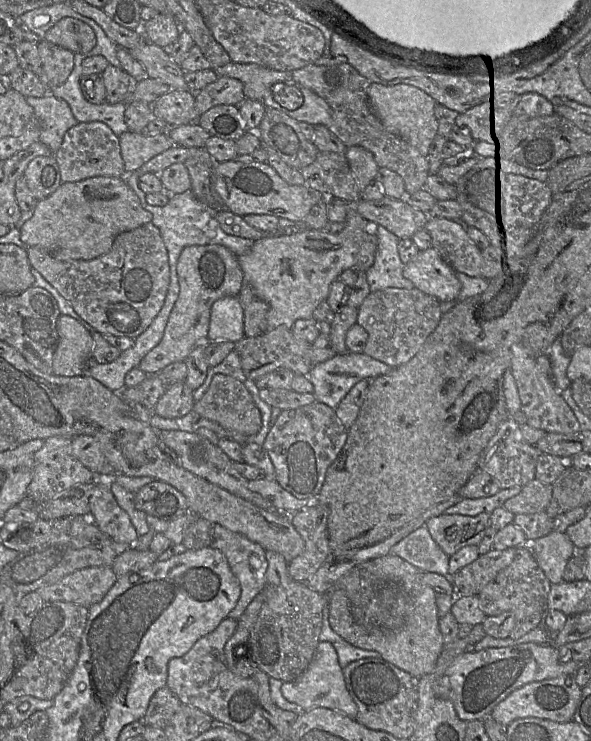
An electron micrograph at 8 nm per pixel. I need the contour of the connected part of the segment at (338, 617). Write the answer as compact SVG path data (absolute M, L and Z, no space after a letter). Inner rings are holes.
M384 555L366 561L356 567L366 568L380 579L388 579L396 583L406 594L406 616L404 625L394 631L384 631L377 628L365 627L354 619L351 613L349 599L344 590L333 588L327 595L329 605L329 623L340 637L351 645L376 651L381 658L395 667L405 671L415 678L431 674L437 659L444 647L439 628L439 611L436 605L436 593L421 582L421 571L402 558L395 555Z

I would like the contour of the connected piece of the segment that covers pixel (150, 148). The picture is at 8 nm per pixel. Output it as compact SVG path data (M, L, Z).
M128 130L118 137L127 173L139 170L147 161L174 146L168 132L149 134Z

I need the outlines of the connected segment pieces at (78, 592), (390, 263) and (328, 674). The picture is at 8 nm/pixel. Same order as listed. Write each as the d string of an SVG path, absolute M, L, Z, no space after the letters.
M89 567L68 574L37 592L44 601L62 601L90 607L104 598L117 578L111 567Z
M373 222L367 223L366 231L375 234L378 238L374 263L364 272L370 290L414 287L413 283L402 274L404 264L398 253L399 238L383 226Z
M319 642L307 669L294 681L284 682L281 686L283 697L300 706L303 711L315 708L327 708L352 718L357 715L357 705L350 696L338 662L335 648L329 642Z

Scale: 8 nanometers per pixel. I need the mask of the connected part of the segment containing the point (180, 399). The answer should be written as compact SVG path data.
M178 382L166 387L153 411L163 418L180 418L193 412L194 403L193 390L187 384Z

